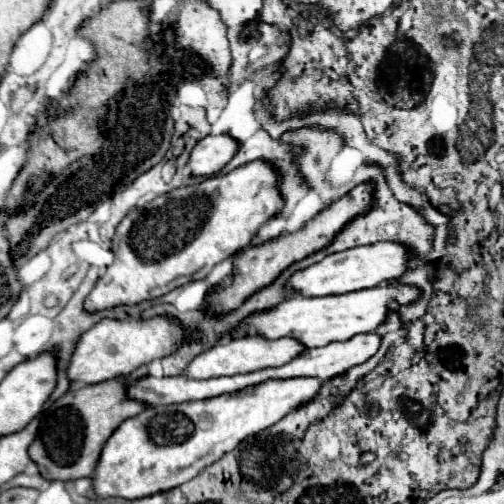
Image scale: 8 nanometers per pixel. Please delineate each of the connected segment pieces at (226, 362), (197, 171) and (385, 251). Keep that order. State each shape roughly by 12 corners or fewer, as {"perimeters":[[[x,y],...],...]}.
{"perimeters":[[[232,338],[198,354],[184,376],[206,380],[282,366],[294,338]],[[228,136],[202,138],[188,160],[192,176],[218,174],[238,152]],[[380,242],[328,254],[286,288],[340,296],[400,276],[408,248]]]}

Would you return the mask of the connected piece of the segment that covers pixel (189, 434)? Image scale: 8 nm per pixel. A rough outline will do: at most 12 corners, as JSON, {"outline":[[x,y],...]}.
{"outline":[[318,378],[148,406],[104,444],[100,500],[182,486]]}

